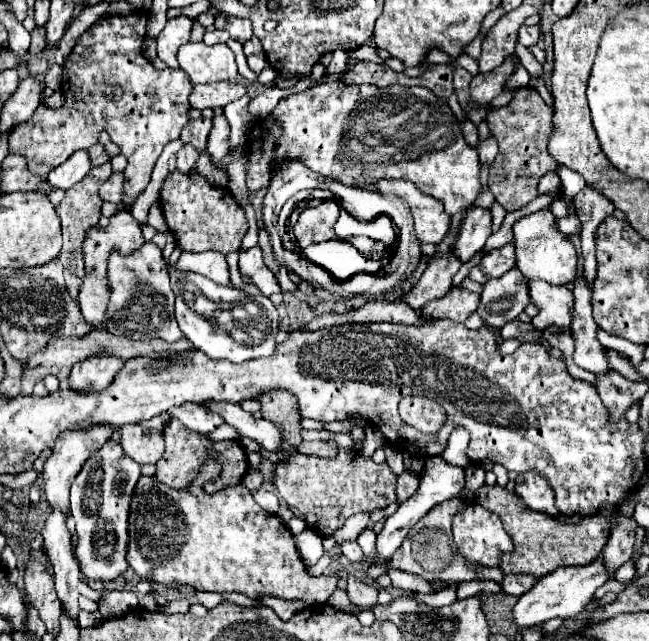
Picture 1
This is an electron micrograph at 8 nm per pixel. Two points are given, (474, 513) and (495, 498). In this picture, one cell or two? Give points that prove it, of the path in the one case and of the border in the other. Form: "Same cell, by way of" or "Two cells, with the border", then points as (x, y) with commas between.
Two cells, with the border (475, 501), (478, 501), (488, 510), (495, 512), (500, 517), (500, 520), (502, 520), (506, 532), (511, 536)

